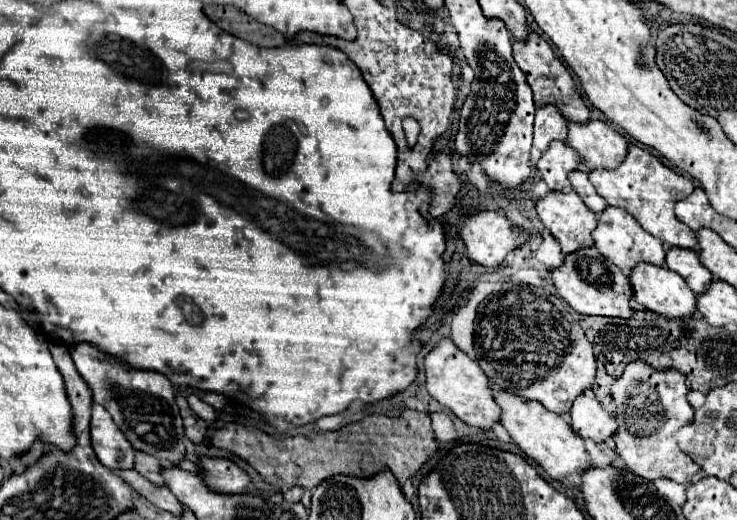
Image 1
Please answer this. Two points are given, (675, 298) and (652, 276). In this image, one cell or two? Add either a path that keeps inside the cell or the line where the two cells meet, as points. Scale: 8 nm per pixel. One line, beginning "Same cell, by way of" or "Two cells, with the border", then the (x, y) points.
Same cell, by way of (663, 287)

